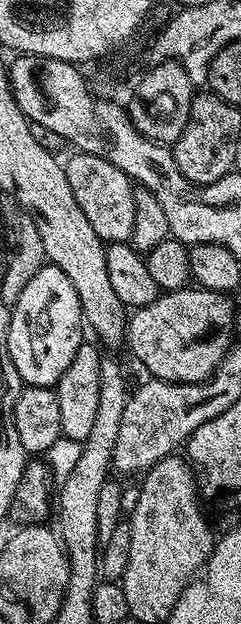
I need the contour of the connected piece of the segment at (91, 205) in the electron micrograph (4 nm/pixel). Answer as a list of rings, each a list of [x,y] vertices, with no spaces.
[[[73,153],[69,163],[64,164],[64,169],[67,173],[67,181],[71,185],[71,193],[75,193],[75,201],[79,201],[79,209],[83,209],[83,217],[91,221],[91,229],[95,229],[97,236],[106,244],[129,243],[135,229],[135,197],[133,196],[135,184],[127,177],[127,173],[123,173],[123,169],[115,169],[115,165],[111,165],[111,161],[103,161],[103,157],[84,153]]]

